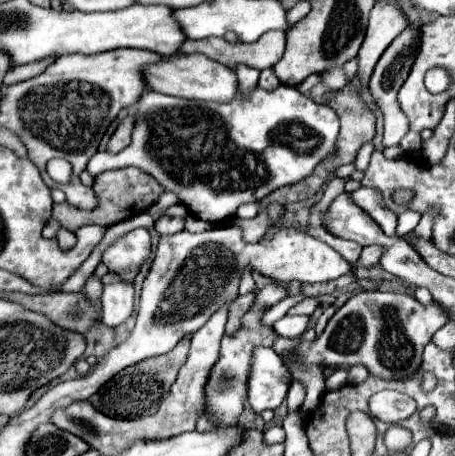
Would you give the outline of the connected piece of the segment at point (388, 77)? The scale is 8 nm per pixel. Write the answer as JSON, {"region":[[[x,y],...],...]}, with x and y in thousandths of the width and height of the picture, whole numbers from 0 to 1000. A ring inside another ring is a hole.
{"region":[[[899,55],[877,81],[868,81],[864,94],[837,121],[837,129],[824,143],[824,156],[815,164],[811,195],[815,195],[820,221],[829,226],[829,235],[842,248],[842,261],[846,261],[846,300],[842,300],[842,318],[846,322],[877,318],[877,309],[895,292],[895,261],[886,261],[886,243],[873,230],[873,200],[890,182],[890,173],[895,173],[895,164],[903,156],[903,143],[908,143],[908,134],[916,125],[916,112],[921,112],[921,72],[925,72],[921,55]]]}

